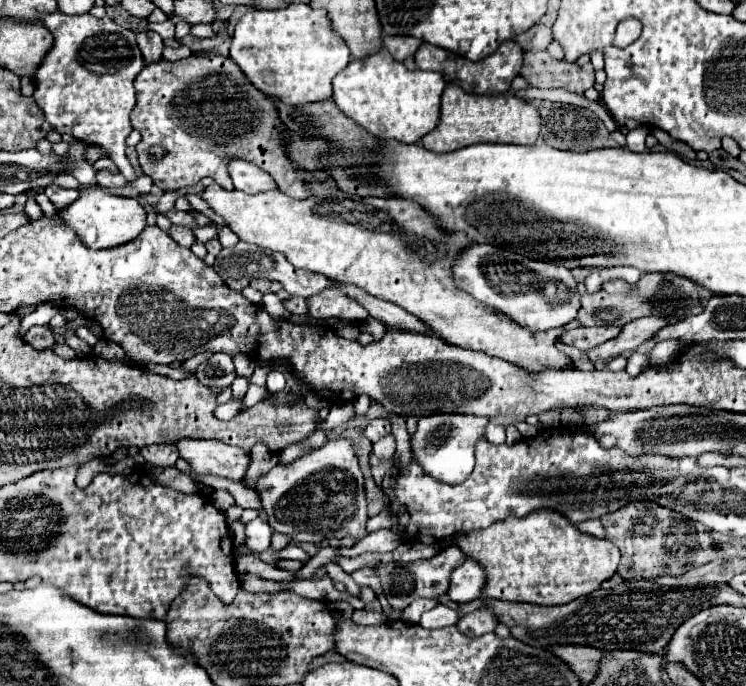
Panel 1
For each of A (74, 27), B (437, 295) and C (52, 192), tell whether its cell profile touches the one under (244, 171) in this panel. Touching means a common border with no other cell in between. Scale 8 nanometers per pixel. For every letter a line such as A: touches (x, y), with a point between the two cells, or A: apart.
A: apart
B: touches (255, 192)
C: apart

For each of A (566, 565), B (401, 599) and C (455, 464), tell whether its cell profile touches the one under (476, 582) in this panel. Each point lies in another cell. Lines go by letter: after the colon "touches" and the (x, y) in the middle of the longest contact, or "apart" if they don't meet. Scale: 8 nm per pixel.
A: touches (484, 570)
B: touches (456, 566)
C: apart

